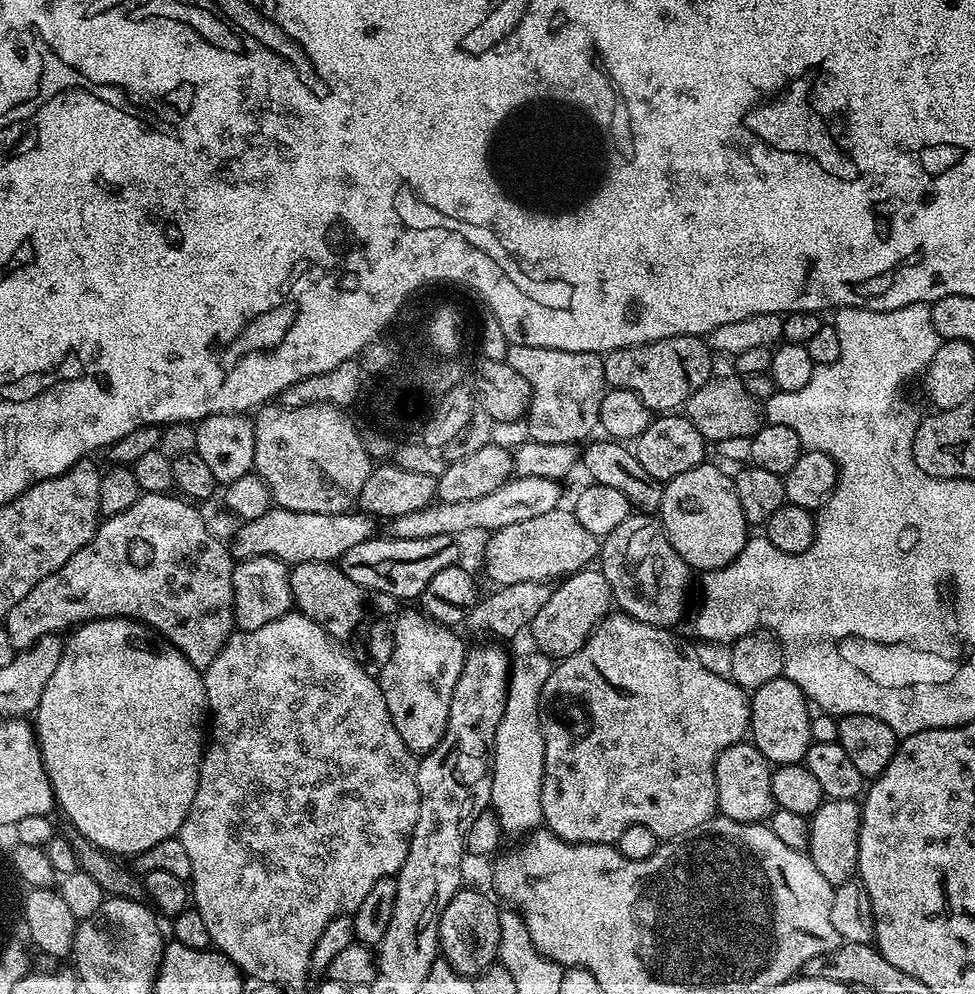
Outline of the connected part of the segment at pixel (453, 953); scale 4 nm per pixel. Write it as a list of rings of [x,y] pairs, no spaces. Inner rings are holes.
[[[468,886],[461,887],[454,898],[450,898],[446,910],[442,910],[438,926],[443,959],[458,974],[469,978],[475,978],[480,972],[495,965],[500,954],[501,909],[496,908],[497,901],[489,896],[483,896]]]

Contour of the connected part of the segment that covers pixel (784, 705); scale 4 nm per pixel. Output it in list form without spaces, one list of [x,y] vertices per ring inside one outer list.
[[[787,678],[771,680],[766,682],[766,686],[751,693],[750,707],[750,740],[768,759],[769,764],[779,766],[801,763],[813,743],[810,734],[812,716],[808,712],[810,702],[802,694],[802,690],[798,690],[798,686],[794,686],[794,682]]]

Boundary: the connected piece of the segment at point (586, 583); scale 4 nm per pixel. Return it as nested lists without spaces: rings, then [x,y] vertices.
[[[589,566],[575,572],[573,576],[564,577],[553,587],[550,598],[546,598],[546,606],[542,606],[538,614],[534,614],[530,625],[532,640],[536,643],[533,645],[553,658],[572,656],[582,650],[582,646],[599,628],[604,617],[609,615],[613,604],[610,582],[606,582],[604,573],[595,567]]]

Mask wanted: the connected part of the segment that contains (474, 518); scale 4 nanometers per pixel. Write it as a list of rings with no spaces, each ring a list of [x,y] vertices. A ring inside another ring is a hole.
[[[513,477],[507,483],[486,494],[480,499],[470,502],[443,503],[434,502],[422,510],[406,514],[393,519],[393,535],[397,538],[428,538],[436,536],[461,535],[468,530],[486,530],[493,532],[502,526],[510,526],[515,522],[526,522],[527,519],[538,518],[548,514],[561,505],[561,483],[557,480],[544,478]]]

